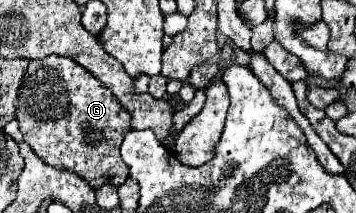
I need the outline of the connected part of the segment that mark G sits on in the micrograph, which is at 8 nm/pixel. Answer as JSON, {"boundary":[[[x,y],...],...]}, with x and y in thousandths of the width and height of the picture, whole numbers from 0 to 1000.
{"boundary":[[[180,263],[90,282],[51,460],[45,554],[67,657],[124,761],[208,798],[264,892],[292,864],[337,873],[354,854],[360,779],[337,742],[337,676],[365,610],[365,535],[242,319]]]}

